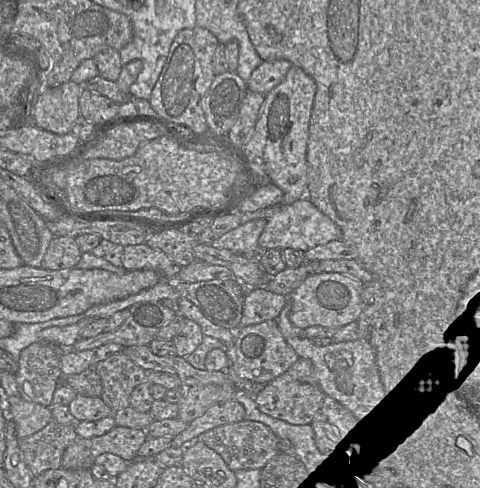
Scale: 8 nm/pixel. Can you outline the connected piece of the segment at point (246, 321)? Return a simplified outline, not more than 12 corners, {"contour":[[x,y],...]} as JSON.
{"contour":[[248,288],[240,327],[277,319],[288,297]]}

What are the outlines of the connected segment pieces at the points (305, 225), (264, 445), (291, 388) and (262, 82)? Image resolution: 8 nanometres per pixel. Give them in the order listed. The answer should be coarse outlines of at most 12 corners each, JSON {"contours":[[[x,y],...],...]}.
{"contours":[[[305,197],[240,212],[266,220],[264,250],[306,252],[342,240],[339,227]],[[242,420],[199,435],[232,471],[261,470],[278,451],[264,424]],[[287,372],[256,385],[258,409],[310,424],[326,395]],[[263,61],[251,74],[247,90],[268,94],[280,84],[291,64]]]}

